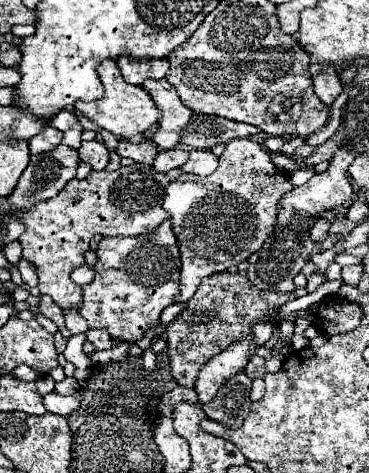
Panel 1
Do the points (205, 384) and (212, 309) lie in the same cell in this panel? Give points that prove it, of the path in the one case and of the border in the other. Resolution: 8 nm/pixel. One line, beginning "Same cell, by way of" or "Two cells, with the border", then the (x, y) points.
Two cells, with the border (194, 388), (199, 372), (212, 357), (219, 355), (232, 343), (245, 339), (253, 333)

